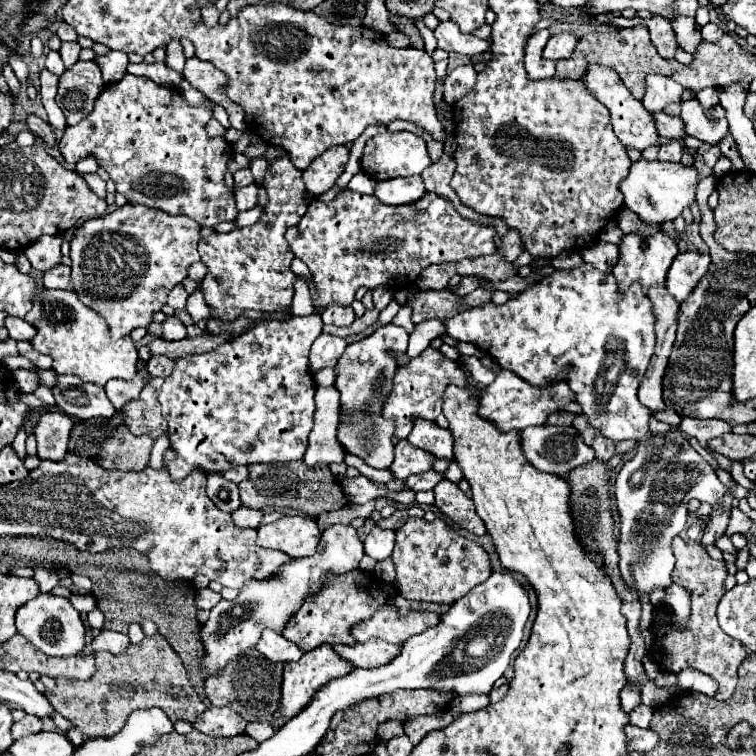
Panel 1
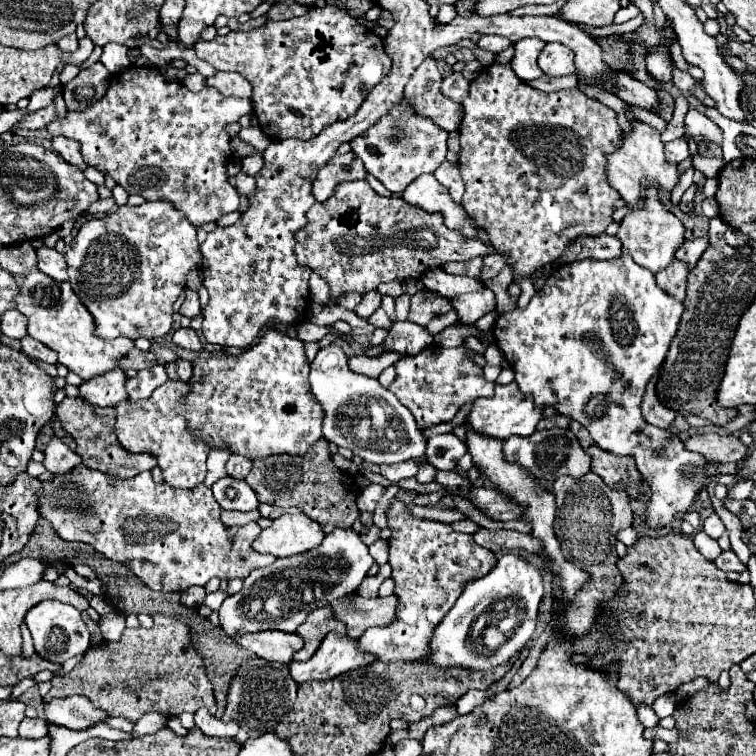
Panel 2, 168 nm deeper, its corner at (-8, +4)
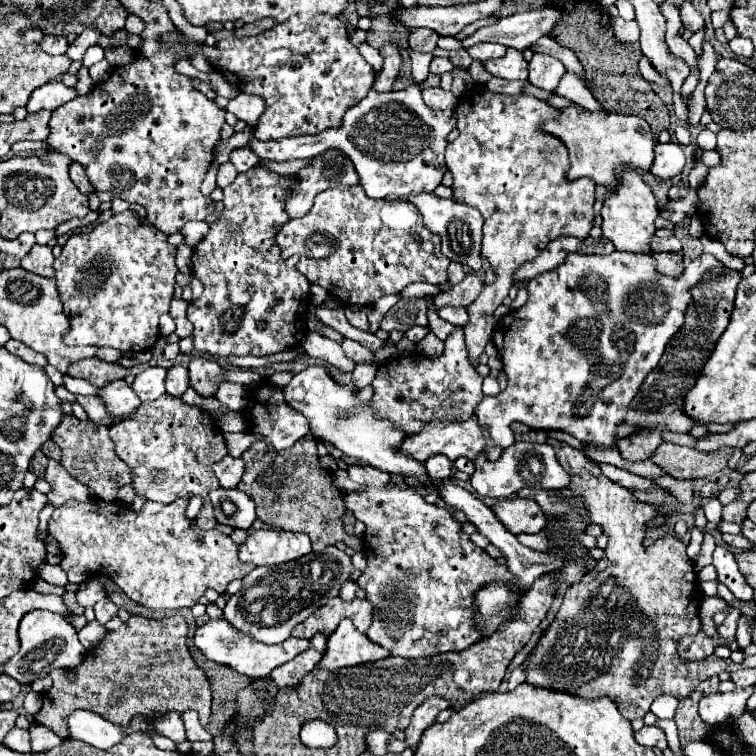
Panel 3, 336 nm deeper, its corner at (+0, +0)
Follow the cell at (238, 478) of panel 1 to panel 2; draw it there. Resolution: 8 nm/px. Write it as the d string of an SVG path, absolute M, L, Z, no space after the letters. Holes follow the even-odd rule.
M230 455L230 459L226 461L226 471L234 479L244 479L250 473L250 469L252 469L252 461L242 455Z

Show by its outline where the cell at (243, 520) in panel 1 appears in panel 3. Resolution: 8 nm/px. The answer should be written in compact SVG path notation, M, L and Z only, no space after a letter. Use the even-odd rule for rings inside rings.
M172 365L168 369L166 375L166 391L162 397L158 397L156 401L150 403L142 403L128 419L112 423L110 425L110 439L116 445L116 453L122 461L126 461L132 469L134 469L134 481L132 487L136 489L136 493L144 495L150 501L158 501L158 503L172 503L176 497L192 497L192 495L200 495L206 499L204 509L198 513L196 523L200 529L214 529L218 525L216 517L214 517L214 509L210 505L208 499L208 491L220 487L218 479L214 477L212 465L216 461L220 461L228 451L226 451L226 443L224 443L224 433L220 431L218 423L214 421L214 417L198 405L188 405L182 401L182 397L174 397L174 395L182 395L188 389L188 373L184 365Z

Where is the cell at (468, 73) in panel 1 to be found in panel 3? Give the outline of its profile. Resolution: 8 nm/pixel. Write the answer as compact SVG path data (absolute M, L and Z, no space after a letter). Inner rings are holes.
M430 87L430 89L424 89L422 91L422 97L424 97L424 103L432 109L442 109L442 111L452 111L456 107L456 101L458 97L452 93L452 91L444 91L442 87Z

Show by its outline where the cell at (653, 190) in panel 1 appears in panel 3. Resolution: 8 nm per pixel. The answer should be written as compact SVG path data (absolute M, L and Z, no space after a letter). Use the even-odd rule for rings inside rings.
M574 105L562 109L558 121L544 123L544 131L560 137L566 143L570 153L570 179L590 177L610 191L618 187L618 175L622 175L622 169L650 173L654 163L654 133L650 125L642 121L642 117L586 111L580 105Z

